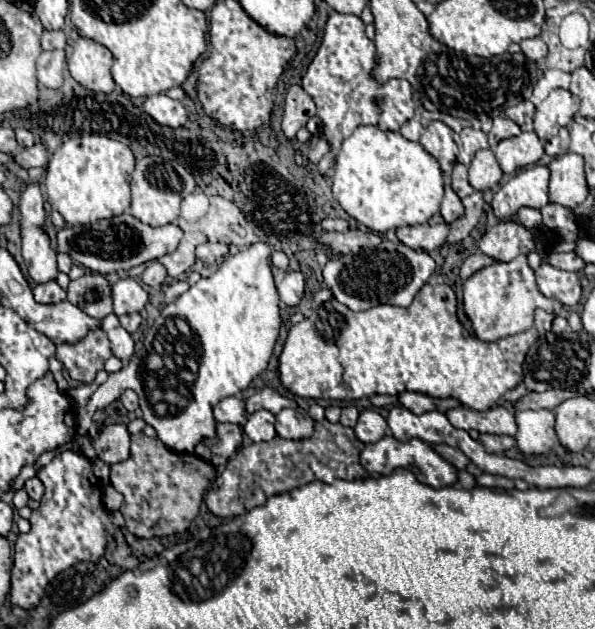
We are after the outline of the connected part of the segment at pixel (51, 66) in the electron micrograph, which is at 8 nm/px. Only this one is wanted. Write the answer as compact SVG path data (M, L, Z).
M42 51L38 57L38 81L48 89L60 89L64 79L64 51Z

